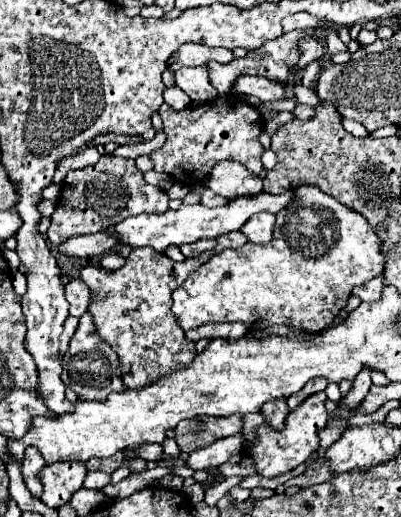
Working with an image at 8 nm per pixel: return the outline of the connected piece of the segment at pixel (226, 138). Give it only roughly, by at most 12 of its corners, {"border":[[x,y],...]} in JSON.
{"border":[[240,97],[160,107],[154,171],[204,181],[220,161],[262,173],[262,113]]}

